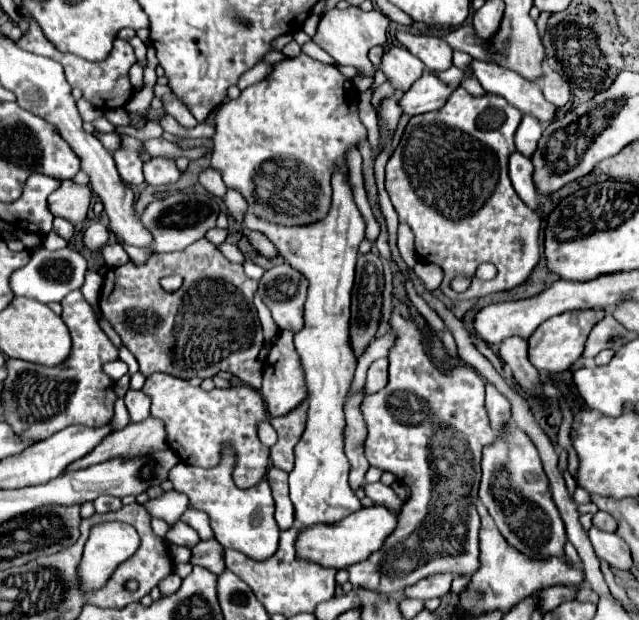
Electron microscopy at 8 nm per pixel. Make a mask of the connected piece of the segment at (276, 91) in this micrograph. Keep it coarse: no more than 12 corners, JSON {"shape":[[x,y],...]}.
{"shape":[[307,54],[219,104],[211,166],[261,220],[327,214],[367,136]]}

